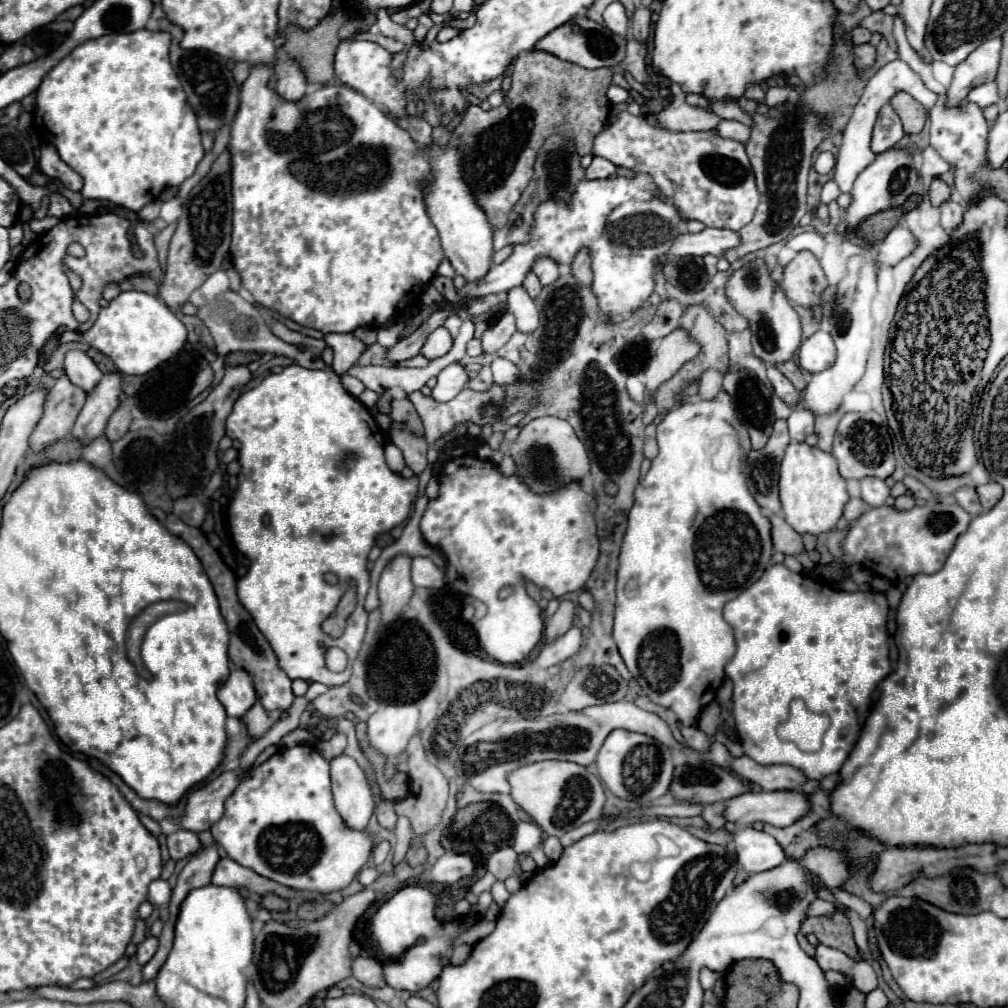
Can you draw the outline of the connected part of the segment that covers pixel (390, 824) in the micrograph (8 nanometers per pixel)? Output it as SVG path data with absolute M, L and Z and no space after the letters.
M382 800L380 804L378 804L378 808L376 808L376 816L378 816L378 822L382 824L382 826L386 826L386 828L394 828L394 824L396 824L396 814L394 814L394 802L390 802L390 800Z

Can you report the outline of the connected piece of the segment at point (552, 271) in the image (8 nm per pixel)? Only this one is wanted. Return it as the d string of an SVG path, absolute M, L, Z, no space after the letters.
M538 258L532 266L532 270L538 274L540 282L544 286L552 284L556 278L558 278L558 264L552 260L552 258Z

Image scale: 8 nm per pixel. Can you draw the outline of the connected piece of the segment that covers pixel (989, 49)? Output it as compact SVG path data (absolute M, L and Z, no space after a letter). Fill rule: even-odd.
M992 38L978 46L962 64L956 66L954 80L948 88L946 106L958 106L958 102L966 100L966 94L972 90L972 86L992 82L996 78L1000 66L1000 50L1002 38Z

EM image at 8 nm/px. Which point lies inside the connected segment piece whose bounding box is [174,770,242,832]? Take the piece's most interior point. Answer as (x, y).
(205, 805)

